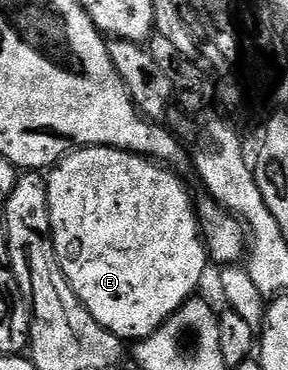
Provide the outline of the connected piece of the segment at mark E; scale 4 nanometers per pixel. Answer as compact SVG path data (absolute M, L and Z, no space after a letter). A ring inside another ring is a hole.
M94 147L78 148L68 153L53 165L47 176L49 221L53 231L53 249L57 255L57 261L61 264L61 269L71 290L75 290L79 302L83 302L83 306L87 306L91 318L95 318L95 322L99 322L99 326L103 326L108 332L118 336L122 342L145 340L151 334L155 334L155 330L159 330L159 326L163 326L163 322L167 322L167 318L171 314L175 314L175 310L179 310L179 306L183 306L186 300L196 293L193 291L200 286L201 279L205 276L207 253L195 215L195 204L191 196L189 200L184 186L176 178L178 179L168 167L158 164L155 160L149 160L146 156L137 156L133 152L124 152L118 148Z

